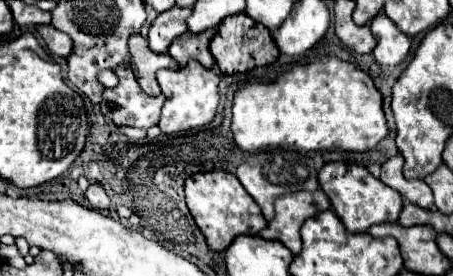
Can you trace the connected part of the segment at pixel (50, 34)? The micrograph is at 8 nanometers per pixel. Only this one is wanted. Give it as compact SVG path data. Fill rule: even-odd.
M41 24L41 26L37 26L37 32L41 34L41 38L45 40L47 48L49 48L53 54L63 56L63 58L67 58L67 56L71 54L73 42L71 42L71 38L69 38L65 32L59 32L59 30L53 28L51 24L47 24L47 26Z

